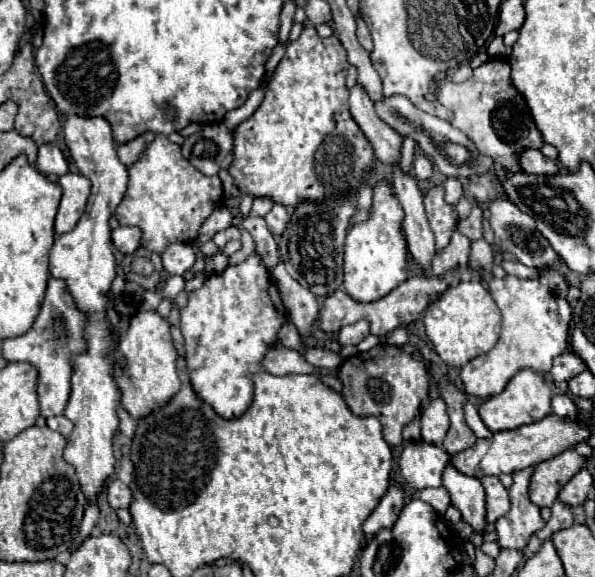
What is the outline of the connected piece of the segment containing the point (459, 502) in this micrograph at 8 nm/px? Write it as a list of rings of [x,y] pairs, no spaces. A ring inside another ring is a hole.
[[[452,463],[444,471],[444,487],[452,497],[452,505],[456,505],[472,525],[474,531],[484,531],[486,527],[486,509],[484,509],[484,487],[480,479],[468,477],[460,473]]]

